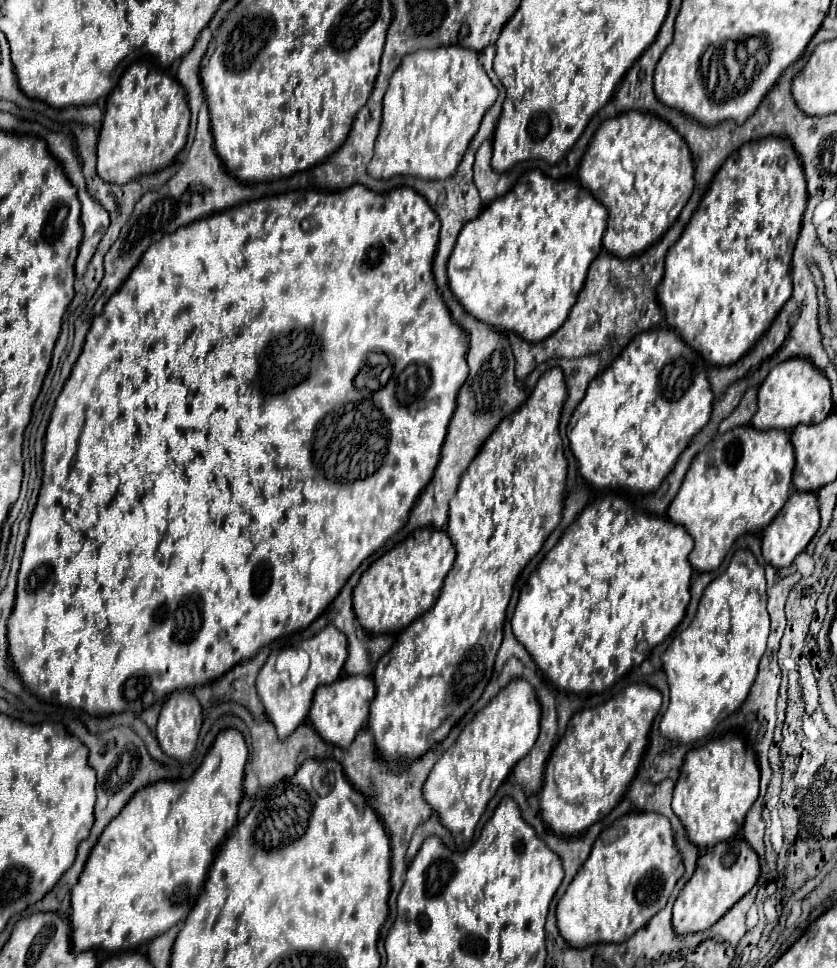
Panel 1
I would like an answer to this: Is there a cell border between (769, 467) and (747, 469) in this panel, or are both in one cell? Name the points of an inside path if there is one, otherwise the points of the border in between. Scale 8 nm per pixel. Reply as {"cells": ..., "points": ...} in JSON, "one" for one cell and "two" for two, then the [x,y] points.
{"cells":"one","points":[[760,459]]}

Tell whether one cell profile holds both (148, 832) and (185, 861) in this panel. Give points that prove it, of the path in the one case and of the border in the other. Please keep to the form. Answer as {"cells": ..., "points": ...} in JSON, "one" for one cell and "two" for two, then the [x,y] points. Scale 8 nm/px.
{"cells":"one","points":[[168,843]]}

